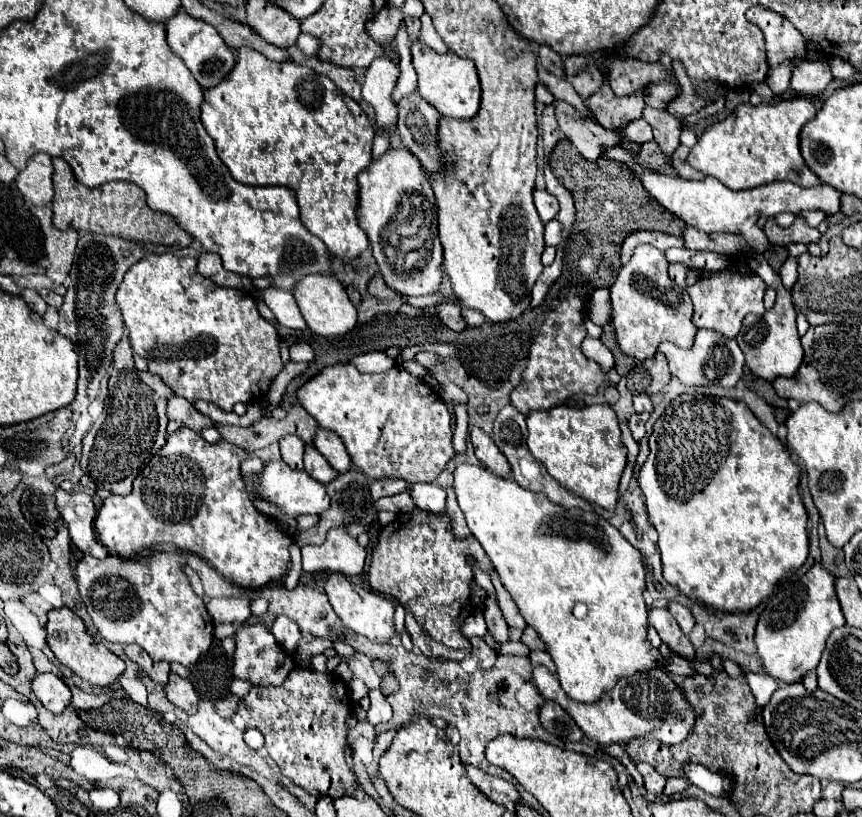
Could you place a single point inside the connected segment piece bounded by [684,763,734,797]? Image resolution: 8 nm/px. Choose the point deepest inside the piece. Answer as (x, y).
(714, 783)

